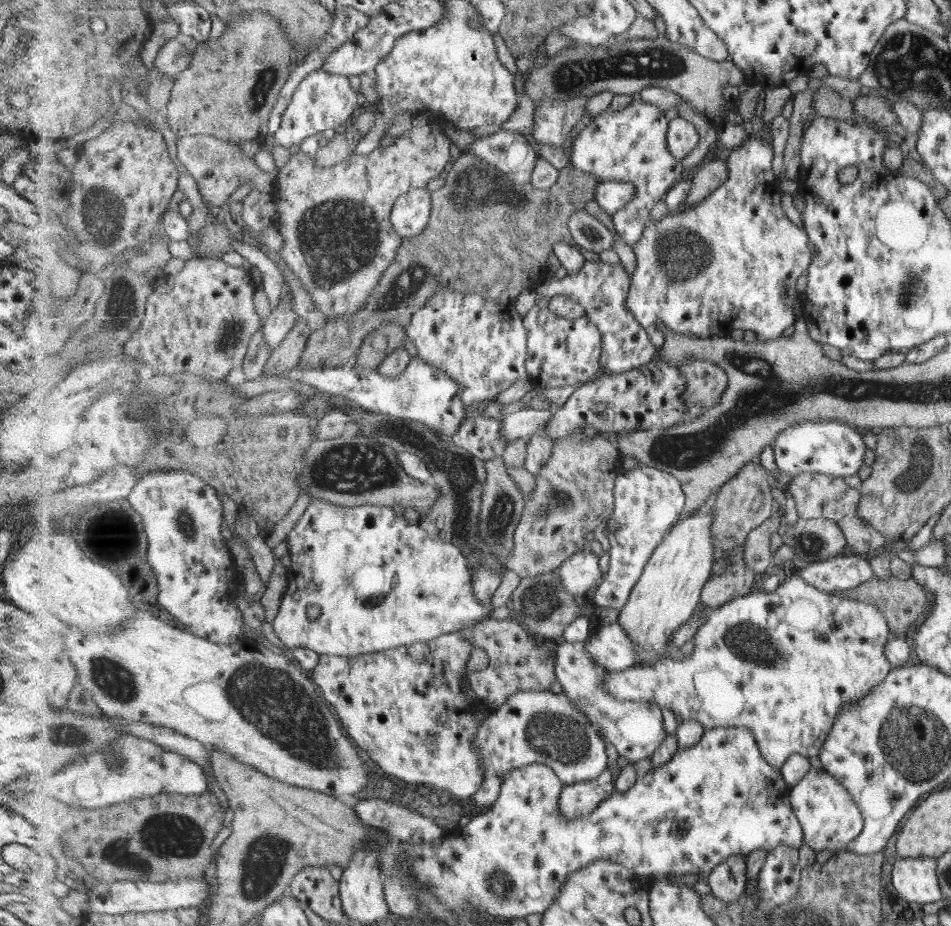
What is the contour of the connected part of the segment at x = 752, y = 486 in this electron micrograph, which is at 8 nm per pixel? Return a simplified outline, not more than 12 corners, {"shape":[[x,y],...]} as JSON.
{"shape":[[757,458],[715,495],[718,547],[742,546],[772,515],[770,477]]}

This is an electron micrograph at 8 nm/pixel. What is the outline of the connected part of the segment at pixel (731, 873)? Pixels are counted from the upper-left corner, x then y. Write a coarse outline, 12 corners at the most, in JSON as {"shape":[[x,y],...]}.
{"shape":[[747,855],[729,857],[707,876],[711,892],[737,903],[747,886]]}

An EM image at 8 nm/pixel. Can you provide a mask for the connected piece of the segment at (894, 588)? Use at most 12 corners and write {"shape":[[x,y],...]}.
{"shape":[[877,576],[841,596],[878,606],[893,637],[931,609],[913,578]]}

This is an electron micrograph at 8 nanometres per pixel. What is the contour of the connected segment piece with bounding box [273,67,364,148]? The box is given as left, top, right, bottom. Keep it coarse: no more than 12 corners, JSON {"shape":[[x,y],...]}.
{"shape":[[317,68],[273,134],[286,148],[340,131],[363,107],[347,75]]}

